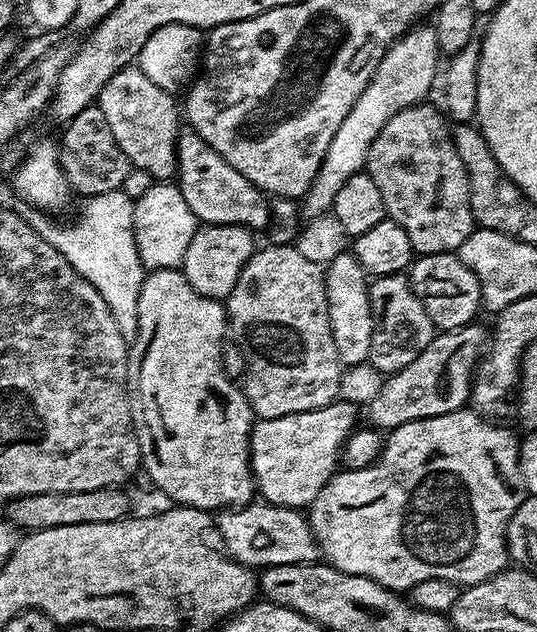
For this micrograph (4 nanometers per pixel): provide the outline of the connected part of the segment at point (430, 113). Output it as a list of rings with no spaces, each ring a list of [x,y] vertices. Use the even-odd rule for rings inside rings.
[[[422,102],[410,108],[399,110],[399,114],[395,114],[395,118],[391,118],[383,126],[383,130],[379,130],[379,134],[375,140],[371,142],[371,150],[365,159],[364,171],[368,172],[369,177],[375,182],[375,186],[379,186],[379,194],[383,194],[383,206],[385,207],[386,217],[394,220],[399,226],[403,226],[403,230],[407,230],[407,238],[411,242],[411,246],[417,256],[443,254],[444,252],[456,253],[457,248],[463,246],[465,239],[473,232],[475,221],[471,214],[471,206],[469,205],[469,179],[467,178],[467,170],[463,166],[463,158],[459,158],[459,152],[455,150],[453,137],[450,129],[447,127],[446,117],[443,115],[440,107],[436,106],[436,108],[432,108],[429,102]]]

